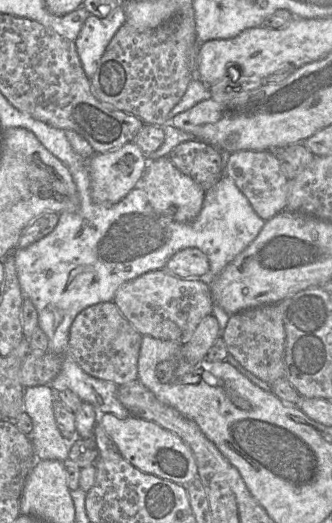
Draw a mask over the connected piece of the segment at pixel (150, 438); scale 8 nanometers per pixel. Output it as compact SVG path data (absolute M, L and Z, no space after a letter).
M99 414L98 425L116 445L121 457L141 472L187 486L197 478L197 464L190 448L174 433L158 424L134 417Z

